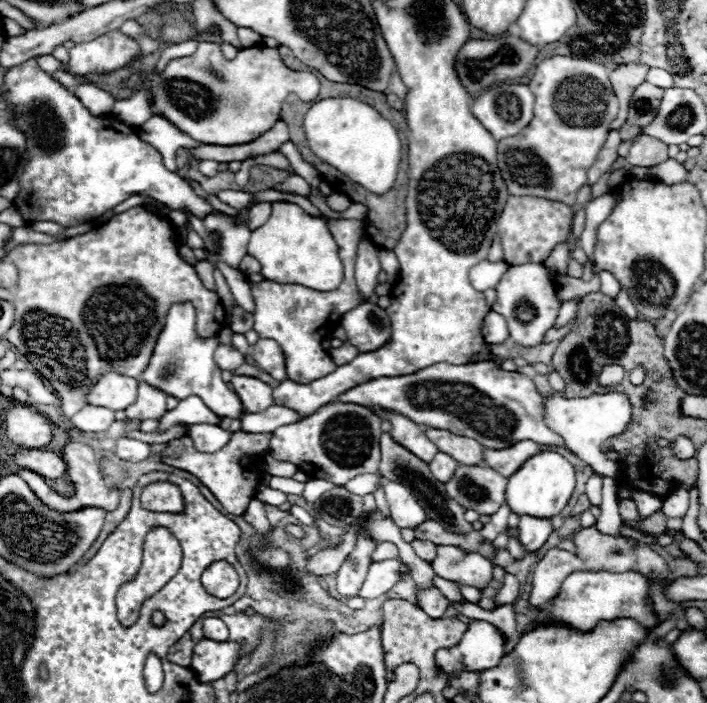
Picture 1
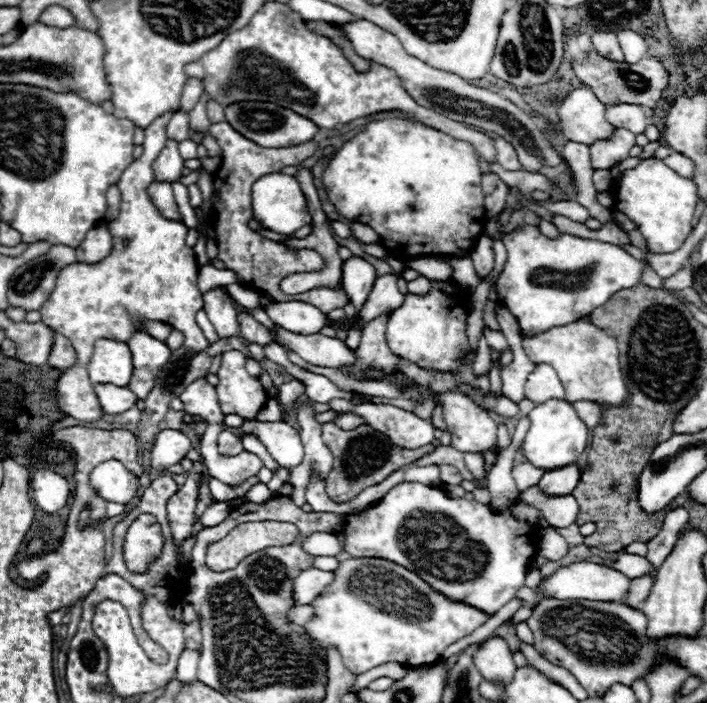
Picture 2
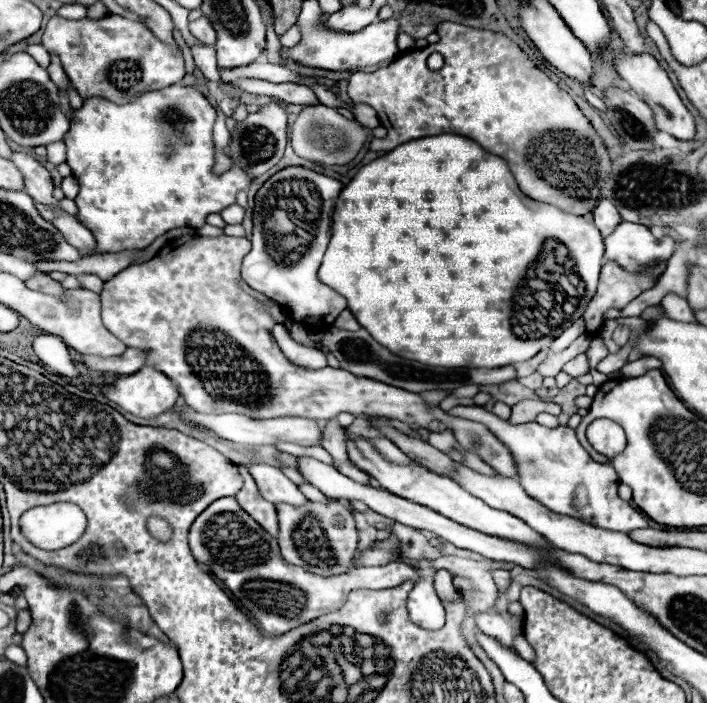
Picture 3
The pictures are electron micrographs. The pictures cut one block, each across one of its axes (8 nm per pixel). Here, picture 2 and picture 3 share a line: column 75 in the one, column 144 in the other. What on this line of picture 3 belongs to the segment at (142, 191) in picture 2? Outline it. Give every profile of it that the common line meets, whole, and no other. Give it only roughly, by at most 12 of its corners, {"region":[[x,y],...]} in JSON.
{"region":[[182,236],[104,284],[104,326],[196,412],[384,416],[420,396],[282,354],[250,240]]}

